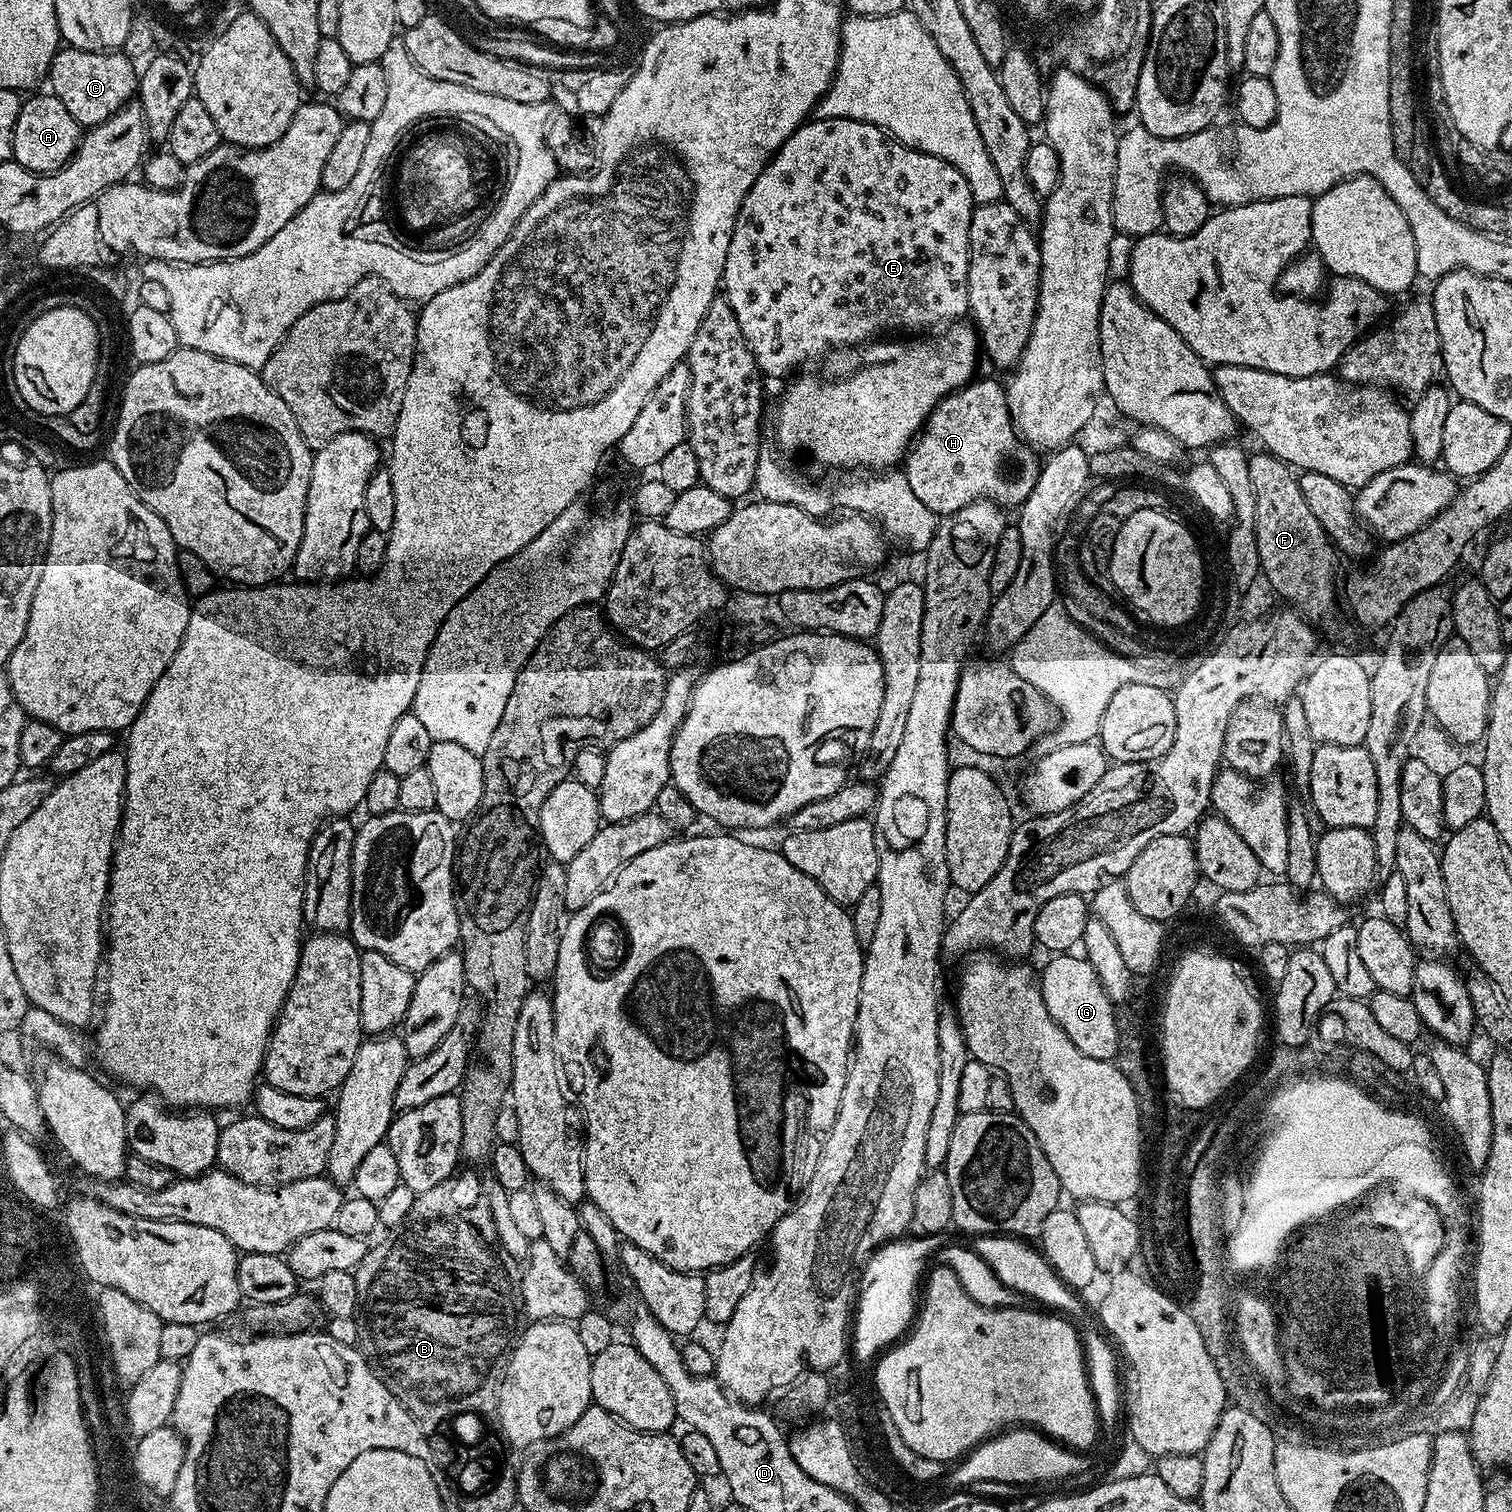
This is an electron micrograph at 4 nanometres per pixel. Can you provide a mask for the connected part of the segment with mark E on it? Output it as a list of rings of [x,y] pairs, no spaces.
[[[812,118],[801,124],[758,174],[754,186],[750,186],[736,215],[730,246],[726,250],[722,296],[730,302],[761,373],[765,377],[791,377],[799,364],[808,364],[826,355],[831,348],[852,348],[887,332],[920,332],[923,328],[939,329],[963,321],[969,315],[968,247],[973,207],[972,191],[966,178],[958,174],[950,162],[919,152],[917,148],[907,148],[893,140],[883,128],[846,118]]]

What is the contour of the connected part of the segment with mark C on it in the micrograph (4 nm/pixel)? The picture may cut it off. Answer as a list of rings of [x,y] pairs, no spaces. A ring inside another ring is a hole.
[[[61,47],[48,68],[47,83],[52,83],[51,95],[57,96],[70,114],[85,129],[106,122],[119,108],[137,95],[138,68],[120,50],[87,52],[81,48]]]

